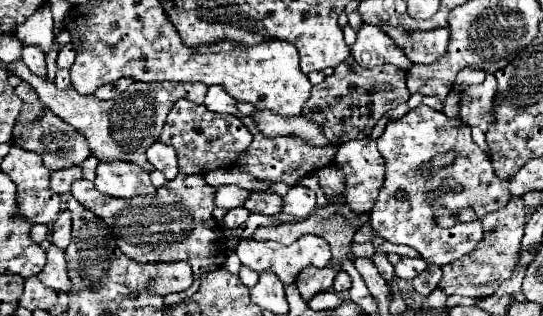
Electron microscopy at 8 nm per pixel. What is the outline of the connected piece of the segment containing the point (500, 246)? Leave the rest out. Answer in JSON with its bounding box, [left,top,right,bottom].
[440,198,526,298]

